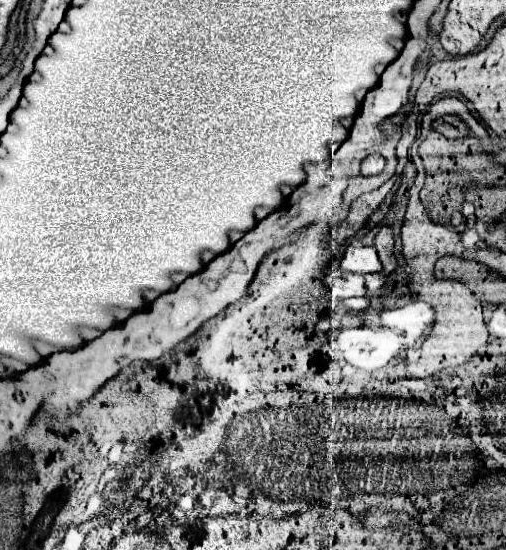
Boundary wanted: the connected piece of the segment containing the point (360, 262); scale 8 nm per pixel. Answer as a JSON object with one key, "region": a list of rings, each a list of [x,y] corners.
{"region":[[[346,245],[346,253],[342,257],[342,269],[348,273],[360,273],[360,275],[376,275],[382,271],[382,263],[378,259],[378,253],[374,247],[358,247],[358,245]]]}

